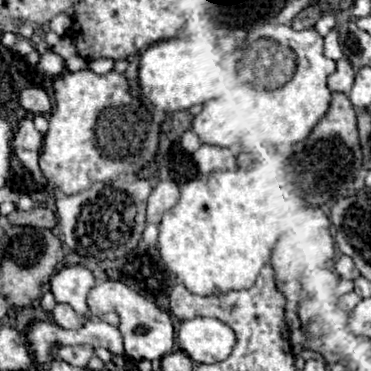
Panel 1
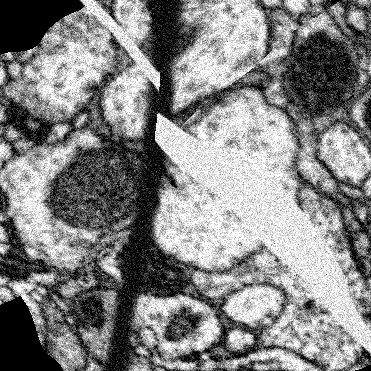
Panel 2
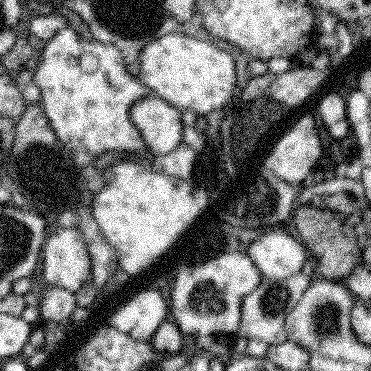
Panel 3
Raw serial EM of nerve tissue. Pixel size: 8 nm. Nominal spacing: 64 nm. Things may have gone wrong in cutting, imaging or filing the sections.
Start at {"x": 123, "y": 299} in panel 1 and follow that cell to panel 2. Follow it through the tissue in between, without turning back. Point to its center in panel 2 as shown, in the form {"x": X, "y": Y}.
{"x": 188, "y": 328}

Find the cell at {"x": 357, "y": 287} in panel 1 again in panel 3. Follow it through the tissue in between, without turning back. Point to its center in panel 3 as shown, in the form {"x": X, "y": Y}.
{"x": 15, "y": 304}

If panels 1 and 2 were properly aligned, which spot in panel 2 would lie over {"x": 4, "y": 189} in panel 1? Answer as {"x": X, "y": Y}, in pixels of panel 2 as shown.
{"x": 12, "y": 283}

